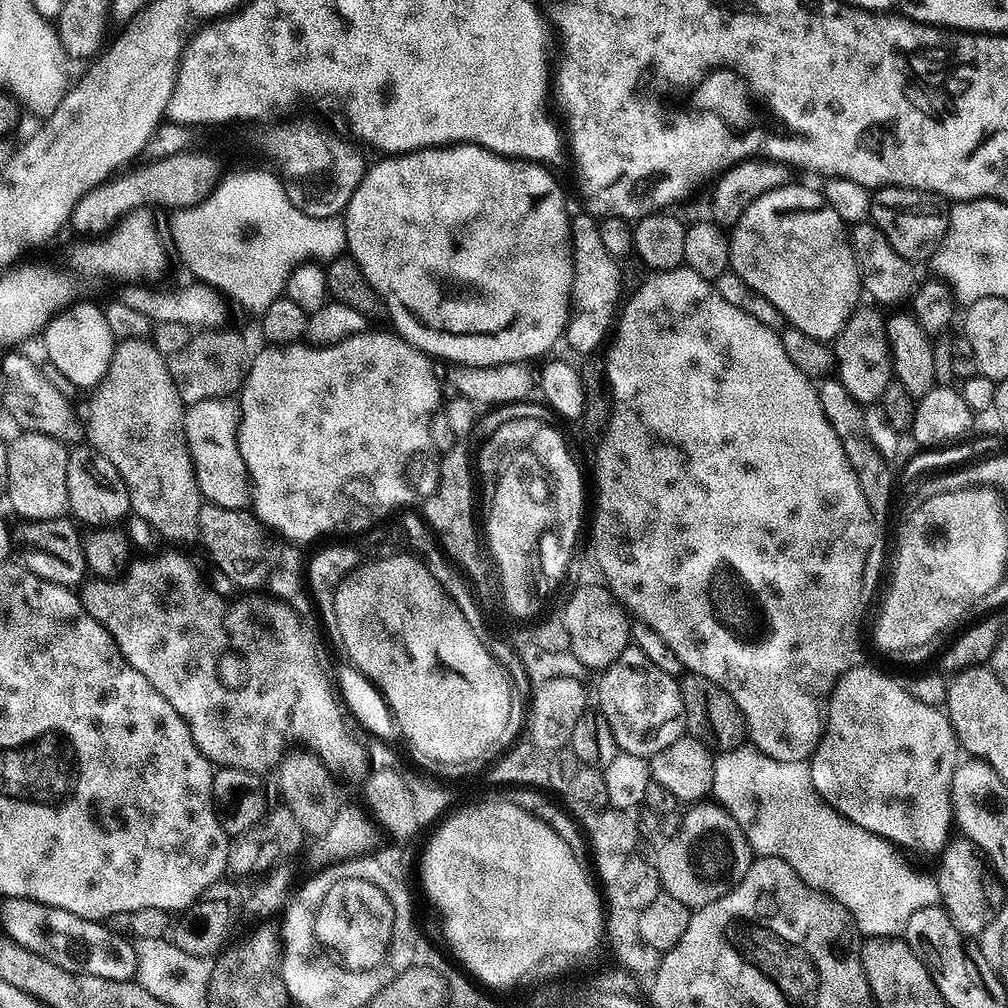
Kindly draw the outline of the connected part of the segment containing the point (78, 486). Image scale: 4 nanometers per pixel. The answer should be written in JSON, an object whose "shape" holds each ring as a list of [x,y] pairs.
{"shape":[[[90,446],[72,448],[66,468],[66,488],[69,513],[88,528],[111,527],[131,513],[129,491],[114,464]]]}

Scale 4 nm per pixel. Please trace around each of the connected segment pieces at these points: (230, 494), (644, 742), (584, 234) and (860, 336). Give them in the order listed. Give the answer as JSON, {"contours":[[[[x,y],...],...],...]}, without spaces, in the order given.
{"contours":[[[[235,399],[207,400],[197,404],[187,405],[184,414],[184,433],[192,459],[192,469],[200,487],[201,497],[207,503],[217,504],[223,508],[247,509],[250,504],[250,481],[248,473],[244,470],[242,454],[238,446],[238,430],[240,429],[240,405]]],[[[634,646],[622,650],[622,654],[618,654],[618,658],[614,658],[614,662],[609,668],[603,669],[599,676],[600,704],[598,704],[598,710],[604,715],[606,722],[610,722],[614,742],[621,753],[651,758],[654,754],[666,750],[670,742],[678,742],[678,738],[685,735],[688,723],[684,717],[680,680],[666,674],[666,670],[662,670],[659,666],[654,666],[654,662],[650,662],[650,658],[642,654],[642,650]]],[[[591,214],[573,215],[572,226],[572,306],[568,313],[568,327],[563,339],[576,352],[592,352],[609,339],[622,304],[620,284],[621,265],[617,257],[606,251],[600,233],[600,220]]],[[[857,307],[844,329],[834,341],[834,372],[850,390],[861,406],[872,406],[880,401],[888,384],[893,383],[892,358],[888,350],[888,335],[884,330],[885,317],[872,308]]]]}

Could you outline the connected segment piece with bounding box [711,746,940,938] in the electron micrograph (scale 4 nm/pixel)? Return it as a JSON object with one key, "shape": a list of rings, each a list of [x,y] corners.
{"shape":[[[754,746],[731,748],[715,757],[711,795],[715,803],[725,808],[734,822],[738,822],[757,857],[782,858],[782,862],[791,866],[802,882],[833,896],[842,906],[846,906],[865,937],[900,936],[906,922],[910,922],[910,917],[917,910],[940,904],[940,891],[935,879],[911,872],[900,861],[901,853],[889,840],[870,830],[862,830],[862,826],[850,822],[841,812],[831,808],[822,794],[818,794],[812,781],[811,767],[805,762],[778,762]]]}

